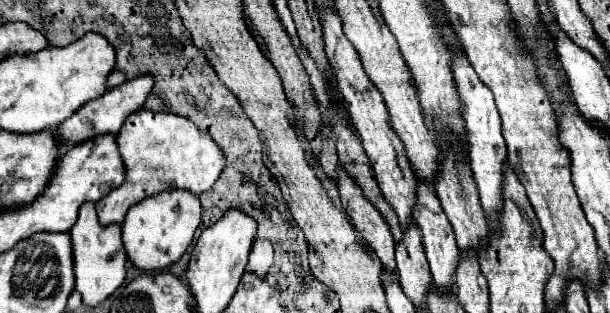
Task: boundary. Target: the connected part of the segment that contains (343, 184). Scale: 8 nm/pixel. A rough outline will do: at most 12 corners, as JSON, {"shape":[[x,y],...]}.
{"shape":[[338,166],[338,192],[354,228],[396,274],[394,238],[358,184]]}

